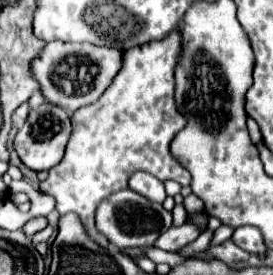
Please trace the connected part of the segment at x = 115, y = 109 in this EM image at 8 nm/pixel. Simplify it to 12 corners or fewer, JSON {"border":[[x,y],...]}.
{"border":[[180,31],[124,51],[38,187],[94,227],[134,171],[190,185],[170,153]]}

